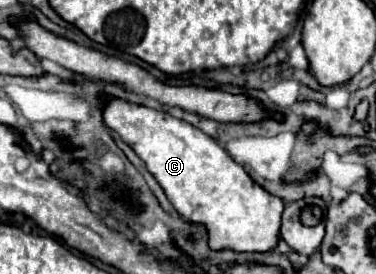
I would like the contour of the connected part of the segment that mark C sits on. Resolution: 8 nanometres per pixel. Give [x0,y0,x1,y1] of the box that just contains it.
[104,98,284,252]

